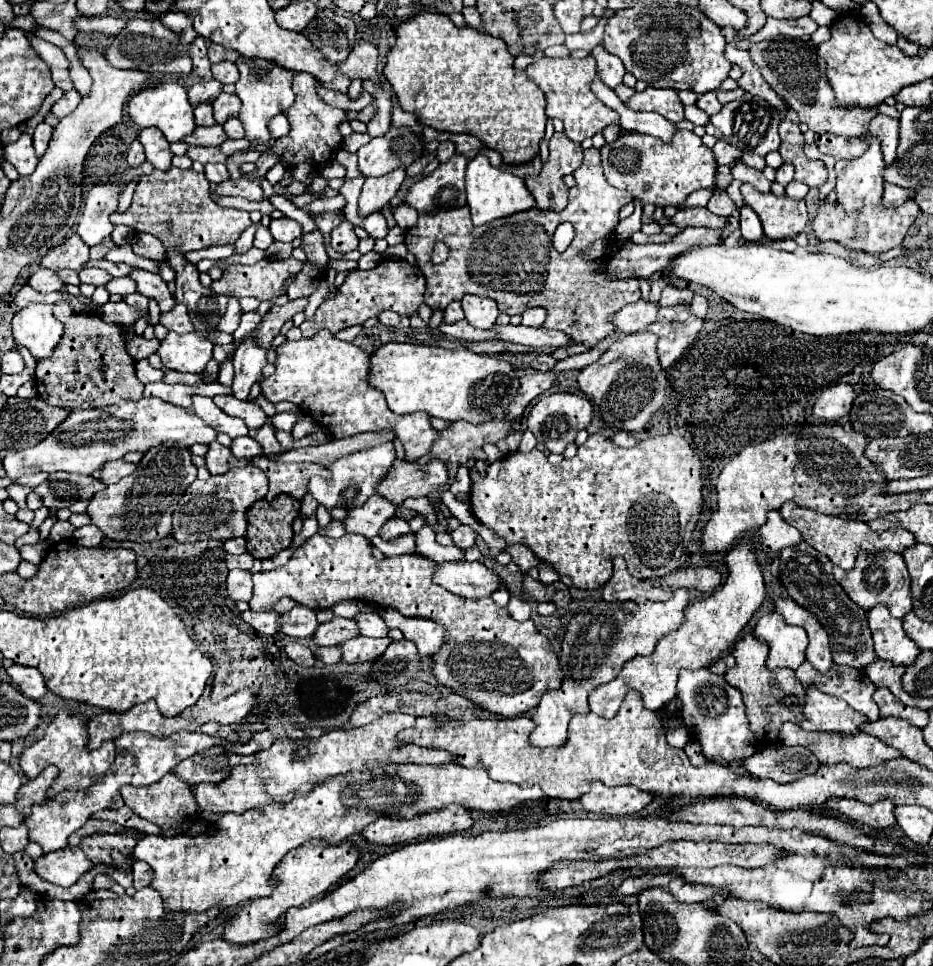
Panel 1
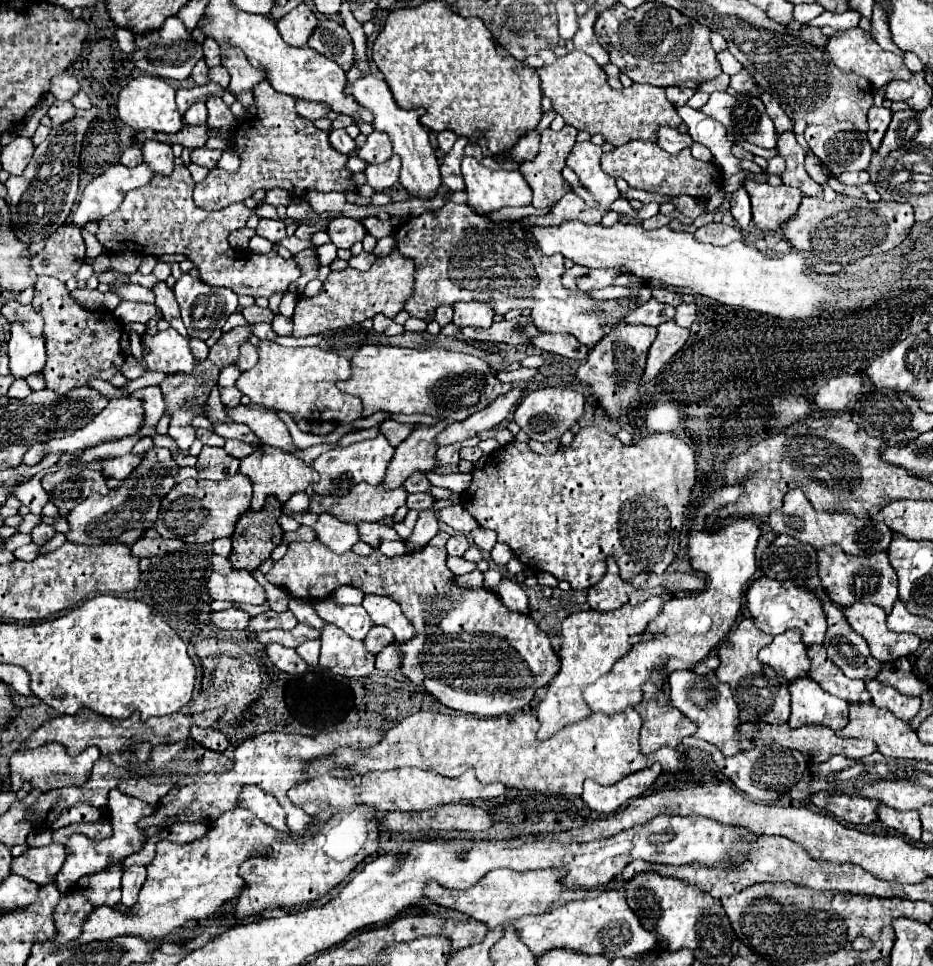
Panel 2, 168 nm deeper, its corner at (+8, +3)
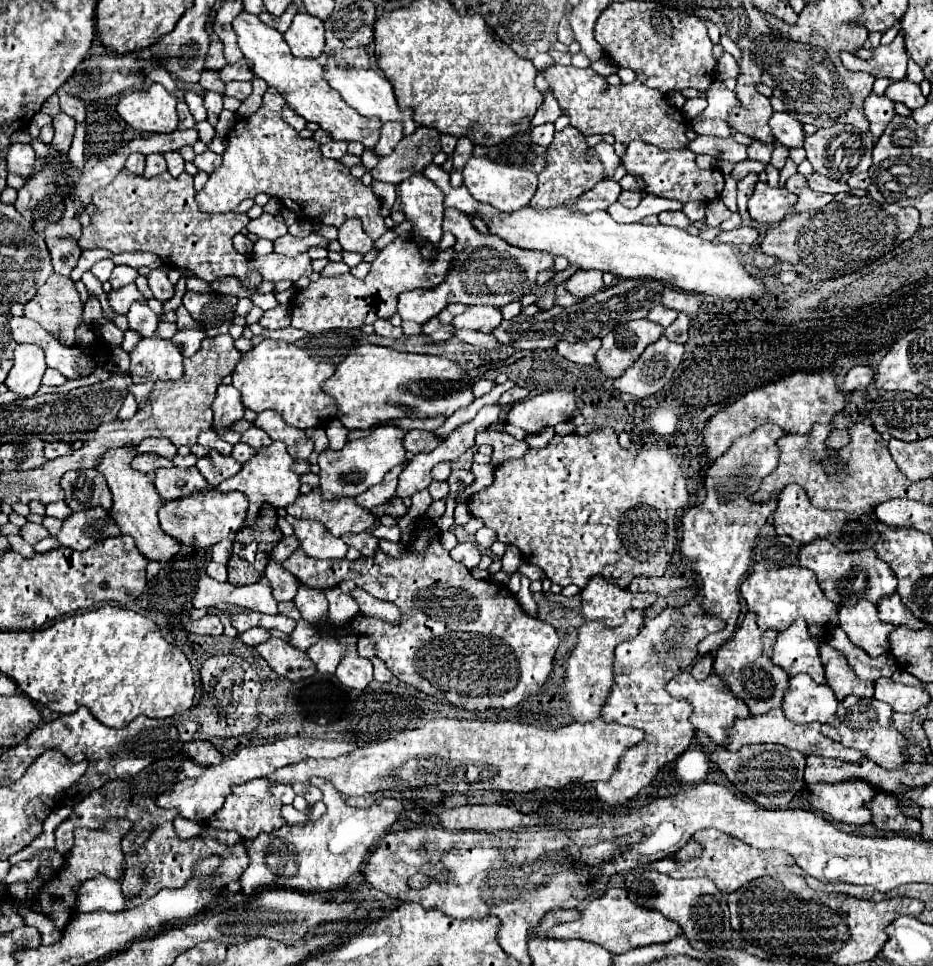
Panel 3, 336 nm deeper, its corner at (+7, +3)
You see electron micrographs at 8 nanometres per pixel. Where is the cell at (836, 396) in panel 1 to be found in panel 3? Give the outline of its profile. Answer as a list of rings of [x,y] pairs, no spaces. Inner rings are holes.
[[[857,365],[845,375],[841,391],[843,393],[851,393],[851,391],[857,391],[857,389],[865,389],[871,381],[873,381],[873,371],[869,367]]]

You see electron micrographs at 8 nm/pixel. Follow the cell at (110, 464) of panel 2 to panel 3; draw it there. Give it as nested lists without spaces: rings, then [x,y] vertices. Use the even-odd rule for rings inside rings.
[[[145,453],[145,455],[137,455],[133,457],[131,461],[131,467],[141,471],[141,473],[149,473],[149,471],[155,471],[159,467],[171,467],[173,463],[165,457],[159,457],[159,455],[151,455],[151,453]]]

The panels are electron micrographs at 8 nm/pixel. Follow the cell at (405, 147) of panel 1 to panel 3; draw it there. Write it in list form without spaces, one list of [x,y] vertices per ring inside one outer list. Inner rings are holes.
[[[383,123],[379,141],[377,141],[377,145],[375,145],[373,151],[379,157],[385,157],[385,155],[389,155],[395,149],[395,145],[401,141],[401,137],[403,137],[401,125],[397,125],[397,123]]]

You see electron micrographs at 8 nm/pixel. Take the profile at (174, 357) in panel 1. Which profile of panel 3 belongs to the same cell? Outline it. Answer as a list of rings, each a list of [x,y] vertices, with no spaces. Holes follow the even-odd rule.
[[[149,337],[141,339],[129,353],[133,383],[145,381],[171,381],[183,377],[183,353],[171,339]]]

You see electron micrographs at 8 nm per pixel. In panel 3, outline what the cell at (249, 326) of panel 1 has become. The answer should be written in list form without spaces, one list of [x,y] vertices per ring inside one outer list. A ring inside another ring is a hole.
[[[279,305],[275,309],[269,309],[263,313],[263,317],[259,319],[259,325],[267,327],[267,329],[281,329],[291,325],[291,317],[289,317],[289,307],[287,305]]]

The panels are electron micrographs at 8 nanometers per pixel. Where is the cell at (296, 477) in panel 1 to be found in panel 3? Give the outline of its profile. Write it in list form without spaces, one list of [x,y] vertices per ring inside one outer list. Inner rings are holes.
[[[273,441],[269,447],[261,447],[253,459],[243,463],[243,469],[237,475],[225,479],[217,489],[219,491],[241,491],[241,493],[245,493],[245,497],[249,499],[245,525],[253,525],[257,515],[259,515],[259,509],[265,503],[269,503],[273,507],[287,507],[287,505],[293,505],[295,499],[299,497],[299,487],[301,487],[299,477],[301,475],[291,469],[293,463],[295,463],[295,459],[287,453],[287,447],[283,445],[283,441]]]

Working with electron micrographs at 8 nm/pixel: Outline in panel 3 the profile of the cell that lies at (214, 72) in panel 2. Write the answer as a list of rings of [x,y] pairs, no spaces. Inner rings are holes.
[[[243,59],[241,63],[237,65],[225,65],[221,71],[219,71],[219,77],[223,83],[229,83],[229,81],[251,81],[253,79],[253,71],[249,69],[247,61]]]

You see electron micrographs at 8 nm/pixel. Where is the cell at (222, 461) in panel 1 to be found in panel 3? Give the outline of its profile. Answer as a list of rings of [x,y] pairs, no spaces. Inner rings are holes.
[[[209,451],[205,457],[201,457],[197,461],[197,469],[211,487],[217,487],[227,477],[239,473],[241,463],[237,463],[231,455],[221,455],[219,451]]]

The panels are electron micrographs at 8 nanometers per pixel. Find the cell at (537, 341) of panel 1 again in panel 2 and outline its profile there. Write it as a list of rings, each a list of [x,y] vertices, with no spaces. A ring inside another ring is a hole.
[[[544,333],[540,337],[532,339],[532,345],[548,351],[548,353],[556,353],[568,359],[586,359],[588,357],[588,347],[580,345],[580,341],[576,341],[576,337],[568,335],[568,333]]]

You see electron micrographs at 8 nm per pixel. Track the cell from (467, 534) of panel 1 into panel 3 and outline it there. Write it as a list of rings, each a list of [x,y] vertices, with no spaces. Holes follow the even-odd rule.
[[[457,543],[451,549],[451,557],[455,561],[463,563],[467,569],[473,569],[473,567],[477,567],[477,563],[481,559],[481,553],[479,553],[479,549],[473,543]]]

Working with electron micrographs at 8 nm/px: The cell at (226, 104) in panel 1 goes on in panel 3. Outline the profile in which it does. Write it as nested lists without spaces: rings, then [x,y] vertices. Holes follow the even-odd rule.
[[[207,91],[205,93],[205,109],[207,109],[207,121],[211,125],[217,125],[219,113],[223,111],[223,97],[221,97],[221,93]]]

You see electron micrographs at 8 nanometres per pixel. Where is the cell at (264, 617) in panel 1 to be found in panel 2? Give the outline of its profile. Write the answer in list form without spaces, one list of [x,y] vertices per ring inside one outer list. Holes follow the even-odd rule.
[[[234,607],[226,609],[226,611],[212,613],[212,625],[216,629],[226,629],[226,631],[244,629],[248,625],[248,613],[242,609],[234,609]]]

